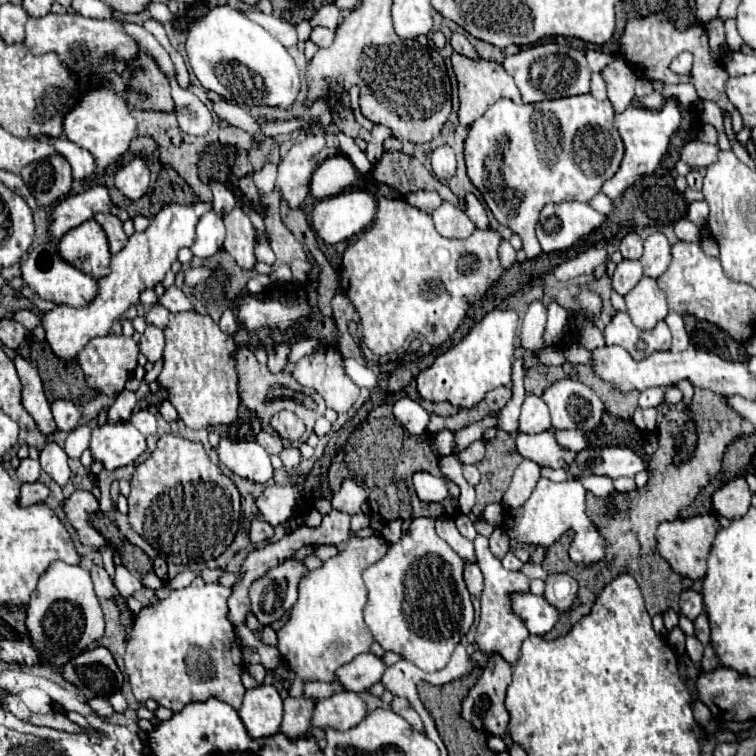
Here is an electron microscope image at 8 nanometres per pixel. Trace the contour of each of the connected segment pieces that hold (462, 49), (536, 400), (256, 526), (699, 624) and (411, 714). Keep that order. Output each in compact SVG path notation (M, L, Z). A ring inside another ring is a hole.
M454 32L454 34L452 34L452 38L450 38L450 42L452 42L452 48L454 48L454 52L458 52L458 54L464 54L464 56L470 56L470 58L478 58L476 50L470 46L470 42L468 42L468 38L466 38L464 34L458 34L458 32Z
M528 394L522 404L520 418L518 418L518 430L524 434L540 434L550 428L552 424L550 424L548 406L542 402L540 396Z
M254 518L252 520L252 526L250 526L250 542L252 544L266 542L266 540L272 538L272 534L274 534L274 528L268 522L264 522L260 518Z
M702 612L696 620L696 638L702 642L702 644L708 644L710 642L710 622L708 622L708 614Z
M394 698L392 702L392 710L396 714L400 714L402 718L406 718L410 722L410 726L414 726L418 732L424 732L424 724L422 724L422 718L418 716L418 712L410 706L410 702L406 698Z

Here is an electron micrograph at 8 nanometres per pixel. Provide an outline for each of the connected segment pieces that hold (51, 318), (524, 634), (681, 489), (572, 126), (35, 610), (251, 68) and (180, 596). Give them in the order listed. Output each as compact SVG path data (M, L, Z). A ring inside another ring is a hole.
M196 202L196 204L168 204L164 206L150 222L150 226L144 230L144 232L134 232L128 240L128 244L112 256L112 262L110 262L110 268L112 272L104 278L98 280L98 286L100 286L100 292L98 296L86 306L86 308L72 308L72 306L56 306L54 310L48 310L44 312L42 316L42 326L46 330L46 342L50 344L52 352L60 358L60 360L74 360L78 356L78 352L96 336L106 336L112 322L122 318L124 312L132 306L132 304L138 304L138 298L140 298L140 292L144 288L154 288L154 284L162 282L164 280L164 274L170 270L172 262L176 260L178 256L178 250L184 248L184 246L192 246L194 240L196 240L196 224L198 220L208 212L212 210L212 204L210 202Z
M478 534L474 538L474 552L476 552L476 564L480 566L482 574L484 574L484 590L480 596L482 602L482 610L480 610L480 622L478 622L478 630L476 630L476 644L482 652L492 654L492 652L500 652L502 658L508 664L514 664L520 656L520 646L522 642L528 638L528 630L522 624L522 620L510 610L510 600L508 600L508 592L528 592L530 580L522 574L522 572L512 572L506 570L500 560L488 550L488 538Z
M696 388L694 400L692 400L692 414L688 414L696 422L698 432L698 446L694 456L682 464L672 464L670 452L654 452L648 462L648 482L644 488L636 488L632 492L612 492L606 498L596 498L594 494L586 494L586 514L592 520L592 524L598 528L602 538L606 540L606 556L594 564L574 564L568 556L570 542L574 538L574 530L562 534L562 538L546 550L542 568L548 574L564 572L578 580L578 594L574 600L574 606L570 610L562 612L558 624L550 634L546 634L548 640L566 634L582 616L586 616L594 604L594 598L598 592L618 574L628 572L636 574L636 582L644 594L646 608L650 616L662 614L668 608L678 612L678 598L680 598L680 576L670 568L670 564L658 554L656 550L656 528L660 522L668 518L676 518L680 510L684 510L698 492L708 484L708 478L714 478L720 472L722 466L722 454L726 446L736 438L742 436L740 428L740 416L726 404L724 396L714 394L704 388ZM636 564L636 566L634 566ZM636 568L636 570L634 570ZM652 596L652 598L650 598Z
M582 94L572 98L544 100L536 104L514 104L508 98L502 98L496 104L492 104L484 112L484 116L480 116L470 126L464 144L468 176L474 182L474 186L482 192L496 220L522 238L524 250L528 252L526 254L528 260L536 258L542 252L534 228L538 224L538 214L544 208L544 204L564 202L564 200L588 202L594 194L600 192L604 180L616 174L624 156L624 144L612 120L614 120L614 110L608 100L600 102L590 94ZM502 180L506 192L514 192L514 196L518 198L518 206L514 210L506 210L502 206Z
M62 560L52 562L40 574L26 612L30 638L34 646L42 652L42 660L50 666L62 666L64 662L86 650L92 642L100 640L104 634L104 616L98 596L92 588L90 572Z
M216 6L190 22L186 30L186 52L200 84L226 100L234 96L238 104L278 108L288 108L296 100L300 78L292 56L272 34L236 6Z
M194 578L190 586L172 590L162 602L140 610L124 656L136 700L154 698L160 706L178 712L188 702L204 702L212 696L240 708L246 688L240 682L242 652L228 620L228 596L230 588Z

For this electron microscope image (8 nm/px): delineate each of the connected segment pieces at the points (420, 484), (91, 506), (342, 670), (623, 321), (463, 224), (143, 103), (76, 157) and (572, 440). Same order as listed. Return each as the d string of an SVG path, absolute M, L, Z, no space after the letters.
M424 470L414 472L412 476L414 490L422 502L442 502L448 496L448 476L434 476Z
M76 490L70 498L66 498L62 502L62 508L66 512L66 518L68 522L76 528L78 532L78 526L84 526L84 512L86 514L92 514L92 512L98 512L98 500L90 494L90 492L84 492L84 490Z
M360 654L346 666L340 666L334 674L334 680L340 682L346 690L362 692L362 690L368 690L372 684L376 684L382 678L384 670L386 666L378 656Z
M616 312L610 322L604 328L604 340L608 346L618 344L626 348L632 358L642 360L654 350L670 350L670 330L666 322L658 322L654 330L638 330L638 326L632 324L630 316L626 312Z
M442 202L432 212L432 218L434 218L436 230L446 238L468 238L476 230L476 226L470 222L464 210L456 208L450 202Z
M140 50L136 58L130 60L134 70L130 72L130 82L126 90L126 102L136 110L158 110L158 112L176 112L174 100L170 96L170 82L160 70L156 60Z
M60 136L60 138L48 138L48 142L50 142L50 146L54 146L54 150L58 154L62 154L70 162L72 174L74 174L74 178L78 182L84 180L90 172L94 172L94 158L92 158L92 154L86 152L84 148L80 148L78 144L70 142L64 136Z
M554 430L554 436L562 448L568 448L574 452L580 452L588 446L586 434L582 430Z

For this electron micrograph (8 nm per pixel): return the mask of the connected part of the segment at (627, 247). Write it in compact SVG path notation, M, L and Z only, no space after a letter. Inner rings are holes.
M628 232L622 240L620 240L620 252L624 258L640 258L642 256L642 238L638 232Z

